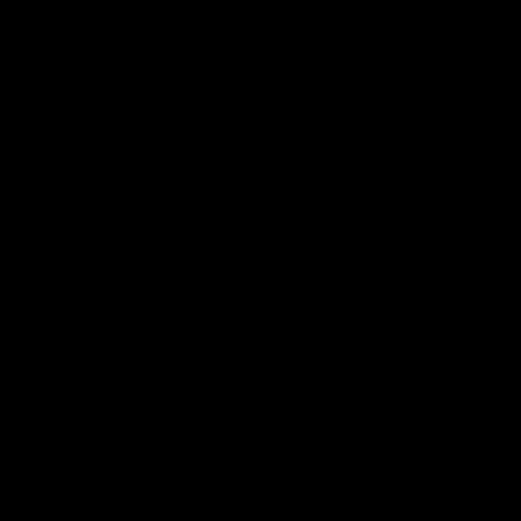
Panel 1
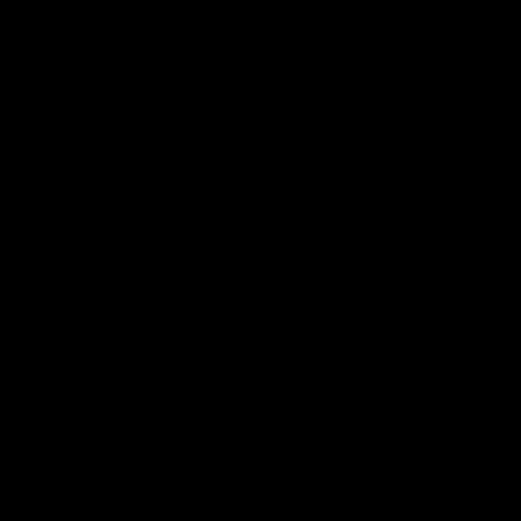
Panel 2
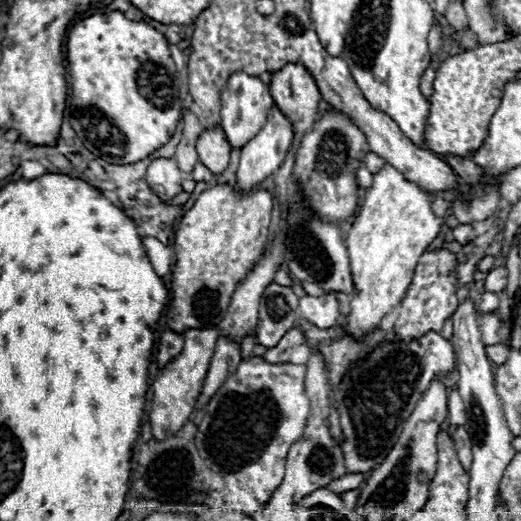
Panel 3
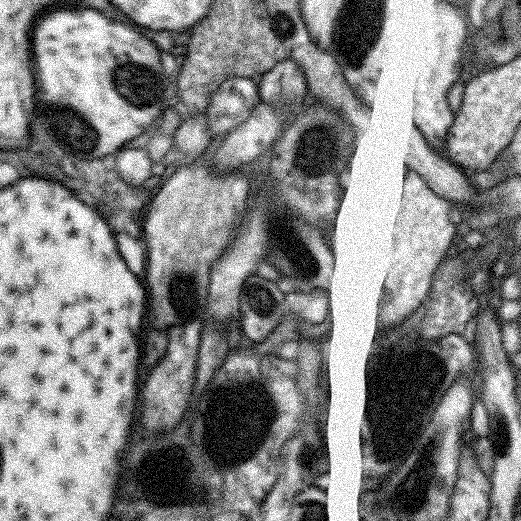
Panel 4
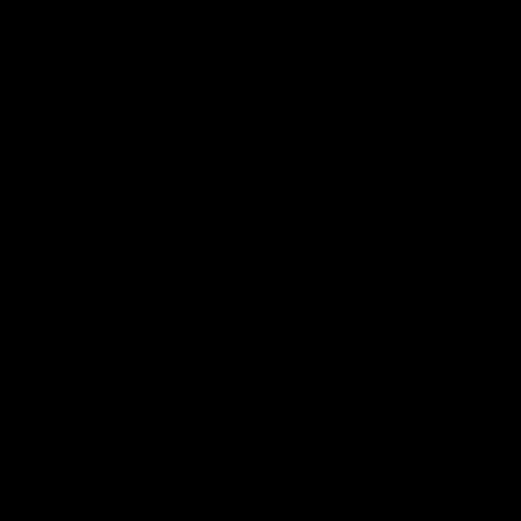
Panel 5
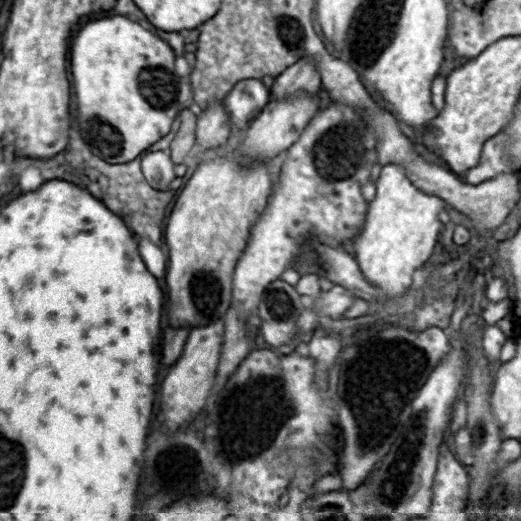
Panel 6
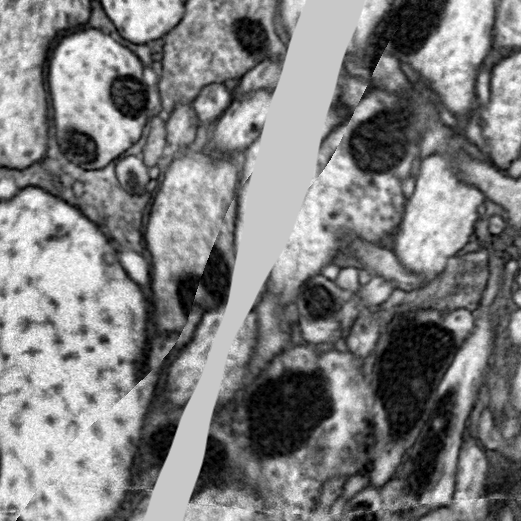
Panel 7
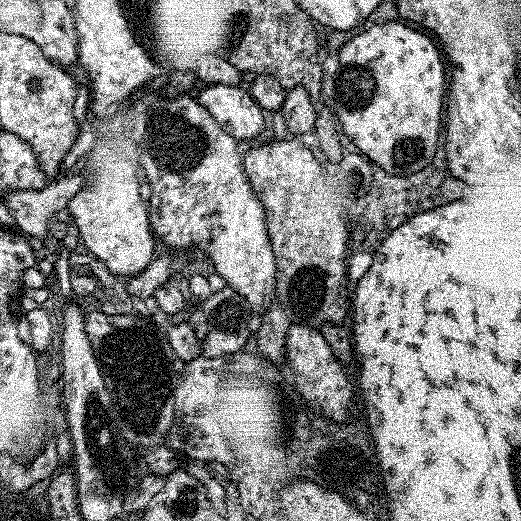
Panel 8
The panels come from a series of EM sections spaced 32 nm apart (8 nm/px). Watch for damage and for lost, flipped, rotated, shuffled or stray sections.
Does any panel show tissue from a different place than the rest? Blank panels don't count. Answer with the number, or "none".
none

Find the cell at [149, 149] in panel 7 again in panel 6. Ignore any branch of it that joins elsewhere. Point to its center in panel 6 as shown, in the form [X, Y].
[185, 139]

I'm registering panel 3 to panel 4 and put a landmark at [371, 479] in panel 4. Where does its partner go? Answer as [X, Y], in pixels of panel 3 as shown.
[355, 477]

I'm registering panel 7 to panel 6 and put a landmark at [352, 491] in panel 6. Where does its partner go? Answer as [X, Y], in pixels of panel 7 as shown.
[380, 488]

